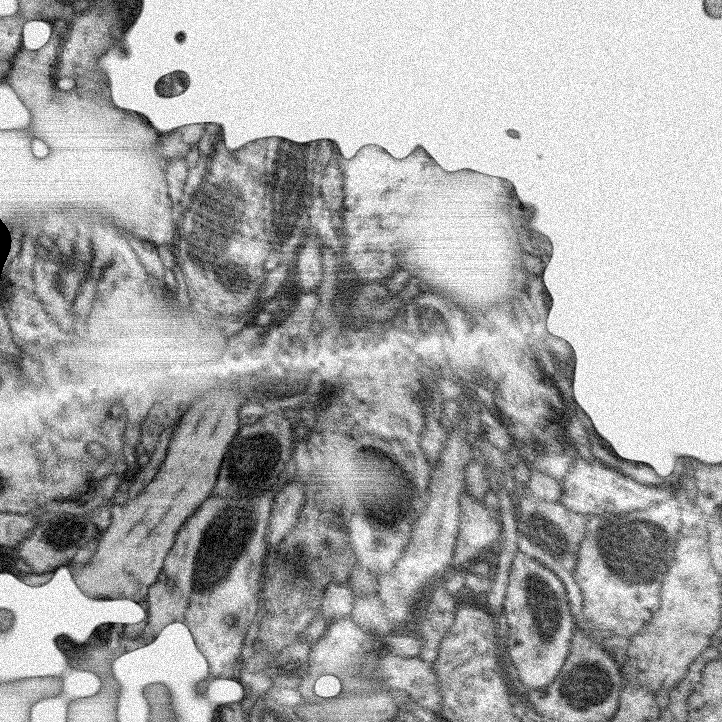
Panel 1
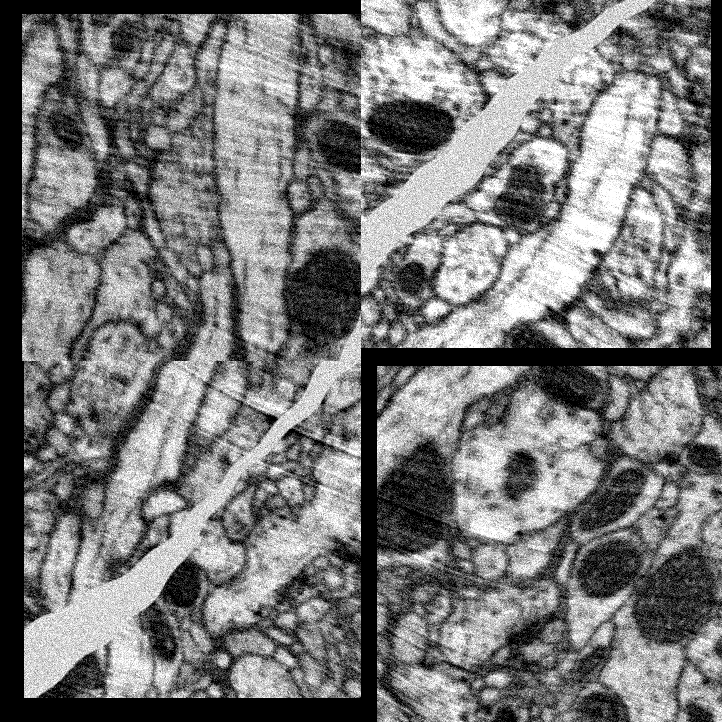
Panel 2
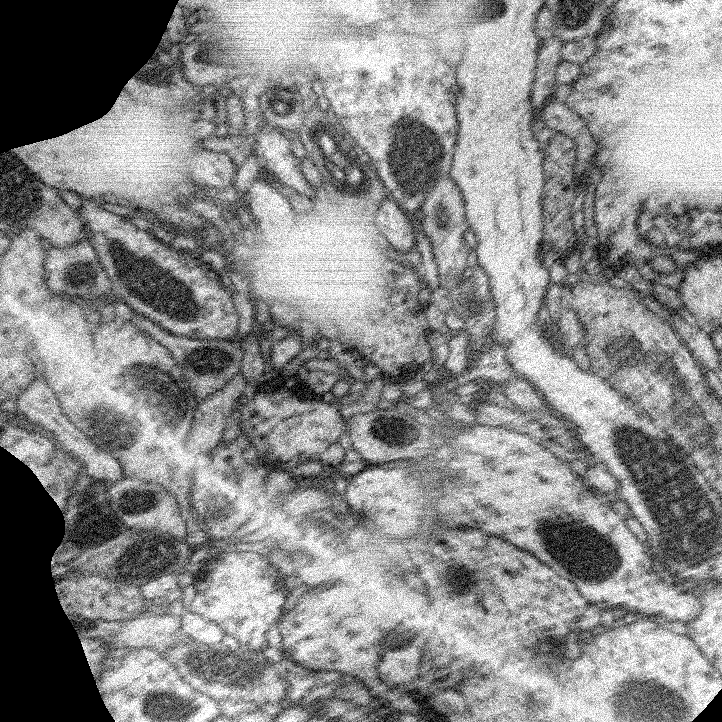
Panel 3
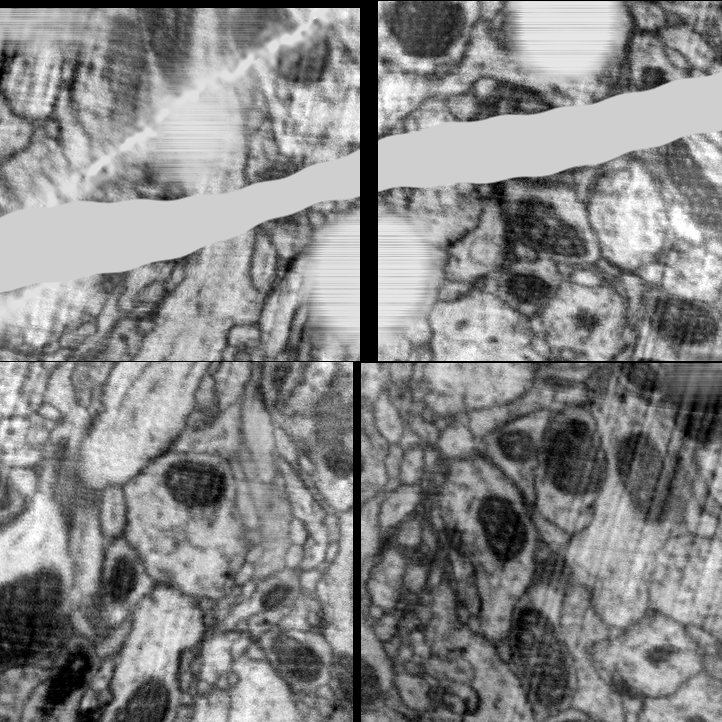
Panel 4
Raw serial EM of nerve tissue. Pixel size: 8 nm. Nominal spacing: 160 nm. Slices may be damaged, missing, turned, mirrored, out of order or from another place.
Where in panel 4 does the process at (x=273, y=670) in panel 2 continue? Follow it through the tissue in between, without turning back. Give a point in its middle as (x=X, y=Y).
(x=263, y=714)

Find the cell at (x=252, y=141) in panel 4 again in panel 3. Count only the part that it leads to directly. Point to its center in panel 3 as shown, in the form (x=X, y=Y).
(x=490, y=415)

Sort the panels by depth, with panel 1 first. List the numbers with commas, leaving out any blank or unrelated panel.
1, 3, 4, 2

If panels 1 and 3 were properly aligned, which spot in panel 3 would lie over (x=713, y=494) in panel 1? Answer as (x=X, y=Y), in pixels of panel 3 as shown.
(x=154, y=503)

